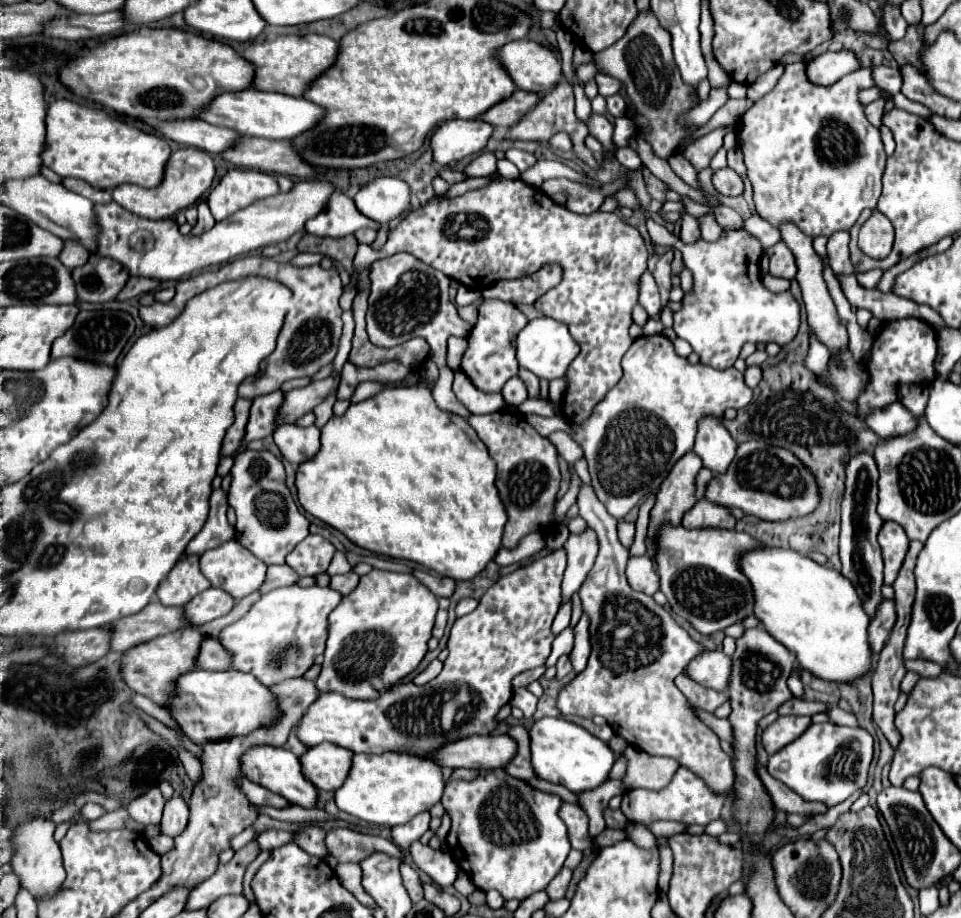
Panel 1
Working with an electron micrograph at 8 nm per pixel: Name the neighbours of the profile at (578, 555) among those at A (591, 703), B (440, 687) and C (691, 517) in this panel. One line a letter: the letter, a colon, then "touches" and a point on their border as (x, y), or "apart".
A: touches (595, 558)
B: touches (562, 575)
C: apart

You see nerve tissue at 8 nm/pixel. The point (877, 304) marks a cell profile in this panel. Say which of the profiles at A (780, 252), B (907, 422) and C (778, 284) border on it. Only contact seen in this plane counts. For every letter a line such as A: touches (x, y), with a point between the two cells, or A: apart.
A: apart
B: apart
C: apart

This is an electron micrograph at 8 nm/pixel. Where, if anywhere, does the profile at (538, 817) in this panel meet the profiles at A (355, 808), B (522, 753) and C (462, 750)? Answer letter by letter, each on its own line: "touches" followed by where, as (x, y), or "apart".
A: touches (443, 791)
B: touches (511, 775)
C: touches (490, 769)

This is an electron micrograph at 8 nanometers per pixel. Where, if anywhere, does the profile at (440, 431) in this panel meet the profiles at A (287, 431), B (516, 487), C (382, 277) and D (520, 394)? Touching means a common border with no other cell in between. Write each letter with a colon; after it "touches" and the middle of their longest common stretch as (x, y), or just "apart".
A: touches (316, 453)
B: touches (495, 478)
C: touches (434, 385)
D: apart

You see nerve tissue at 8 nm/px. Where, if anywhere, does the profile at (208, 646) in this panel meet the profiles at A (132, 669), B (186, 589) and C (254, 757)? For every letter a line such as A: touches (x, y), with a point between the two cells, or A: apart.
A: touches (197, 652)
B: apart
C: apart

